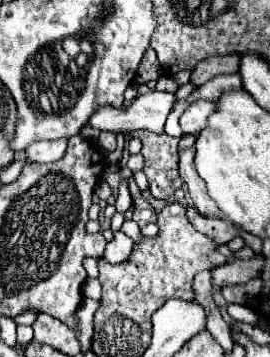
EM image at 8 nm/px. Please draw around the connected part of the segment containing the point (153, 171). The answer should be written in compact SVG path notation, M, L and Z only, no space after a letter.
M135 131L131 135L143 141L143 173L149 179L151 195L157 199L171 197L183 185L179 177L179 139L151 131Z

